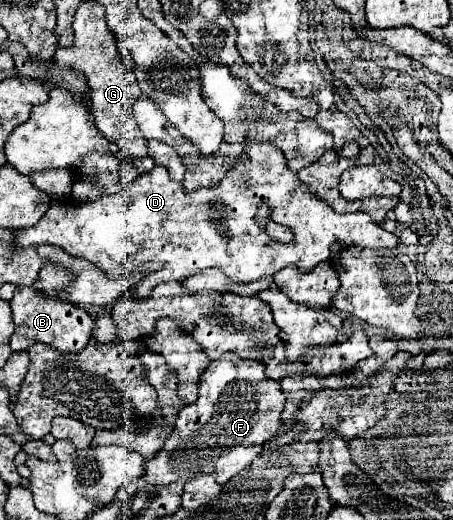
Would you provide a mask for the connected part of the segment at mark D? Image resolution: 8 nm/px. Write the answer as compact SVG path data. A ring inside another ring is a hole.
M252 143L242 147L242 155L236 159L234 167L214 185L214 187L200 187L194 191L186 191L182 183L170 179L166 167L156 165L152 171L140 175L134 183L124 187L116 195L106 195L96 201L88 201L82 205L52 205L46 215L28 229L16 231L16 245L30 247L30 245L58 245L74 257L86 257L94 265L106 271L108 277L118 279L130 275L142 263L152 261L158 263L160 269L156 273L146 275L136 285L136 295L146 297L154 285L162 281L184 281L186 277L200 273L210 267L218 267L230 277L234 283L250 283L260 277L272 277L276 271L288 265L296 265L298 271L306 273L312 271L318 263L330 259L344 247L358 245L358 247L398 247L396 235L382 229L376 221L372 221L366 213L356 211L348 215L336 213L326 201L316 199L318 195L310 193L310 189L298 179L296 171L290 171L282 151L272 143ZM260 205L270 209L270 221L288 227L294 237L290 243L276 243L266 233L264 225L254 221L256 211Z

